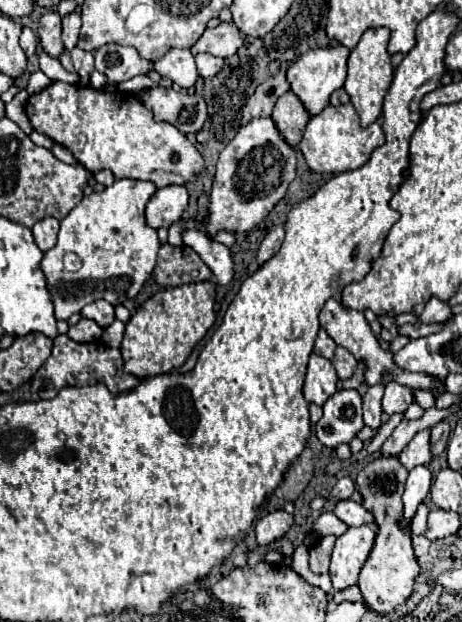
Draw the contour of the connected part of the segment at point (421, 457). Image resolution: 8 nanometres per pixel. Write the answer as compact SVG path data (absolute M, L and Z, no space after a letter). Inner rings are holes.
M431 429L419 431L419 433L411 439L411 443L399 453L399 461L405 465L407 471L411 471L411 469L417 467L417 465L429 465L429 461L433 459L429 437L431 437Z

